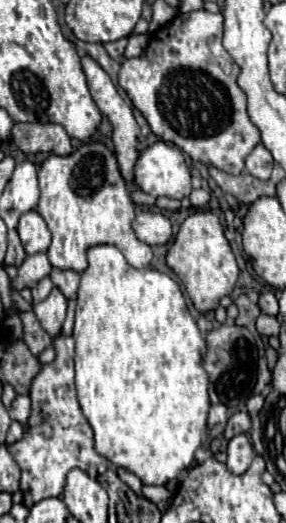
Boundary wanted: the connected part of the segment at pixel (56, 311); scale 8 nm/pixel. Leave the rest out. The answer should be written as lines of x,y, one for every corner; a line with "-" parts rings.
53,288
43,302
33,306
33,312
41,322
41,326
45,328
45,332
57,338
61,334
61,326
67,314
67,298
59,292
59,288

